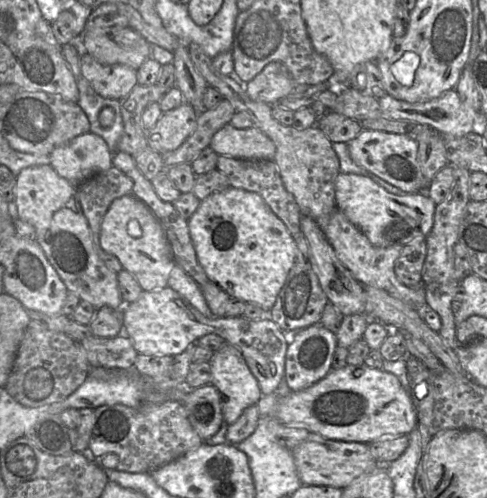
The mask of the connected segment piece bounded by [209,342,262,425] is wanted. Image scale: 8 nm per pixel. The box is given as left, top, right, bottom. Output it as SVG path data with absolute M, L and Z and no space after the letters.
M226 343L210 360L211 382L221 397L224 423L234 423L248 407L262 397L259 384L241 352Z

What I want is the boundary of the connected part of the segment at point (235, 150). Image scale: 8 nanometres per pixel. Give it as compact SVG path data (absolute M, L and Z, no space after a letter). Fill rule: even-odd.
M230 123L217 131L209 147L218 155L248 160L272 160L276 153L274 142L259 128L237 129Z

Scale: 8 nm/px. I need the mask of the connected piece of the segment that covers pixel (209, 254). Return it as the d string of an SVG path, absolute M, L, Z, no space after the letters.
M229 187L200 201L188 220L190 237L197 259L210 281L217 284L230 299L254 303L269 313L291 268L296 263L296 242L284 222L256 192Z

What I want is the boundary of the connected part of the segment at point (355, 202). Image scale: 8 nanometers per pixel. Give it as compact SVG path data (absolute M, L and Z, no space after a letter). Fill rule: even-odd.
M342 172L335 181L335 202L336 208L377 247L406 245L426 238L433 226L436 207L426 192L395 195L367 176Z

